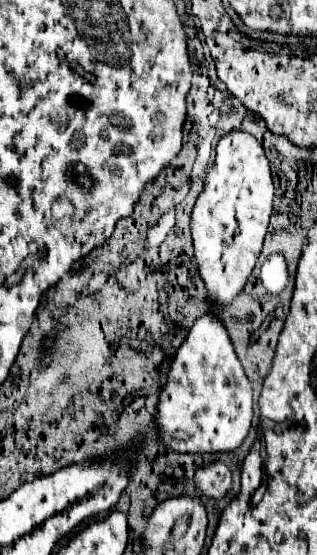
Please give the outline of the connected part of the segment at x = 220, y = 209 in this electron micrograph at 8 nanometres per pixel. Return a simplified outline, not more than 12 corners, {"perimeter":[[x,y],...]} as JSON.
{"perimeter":[[220,137],[190,213],[220,305],[244,289],[272,215],[260,141]]}

